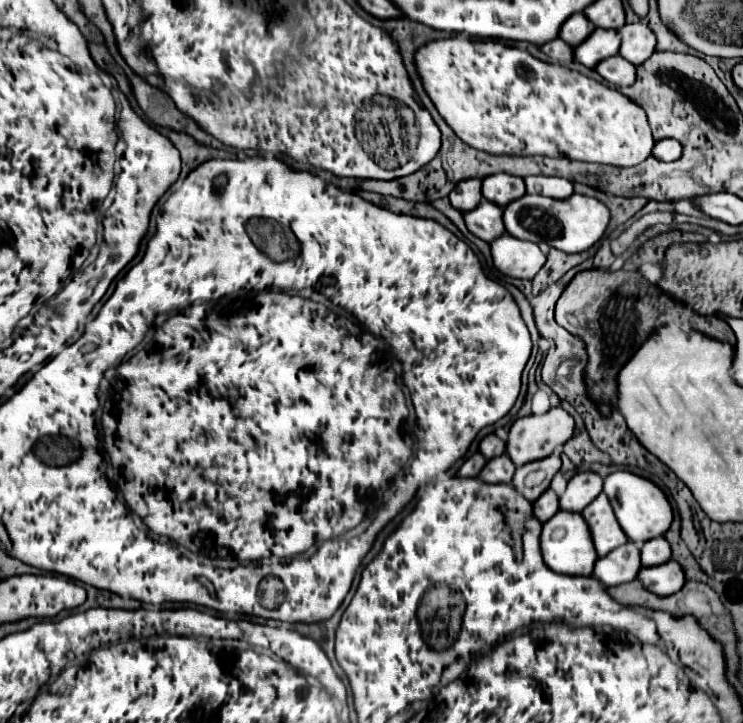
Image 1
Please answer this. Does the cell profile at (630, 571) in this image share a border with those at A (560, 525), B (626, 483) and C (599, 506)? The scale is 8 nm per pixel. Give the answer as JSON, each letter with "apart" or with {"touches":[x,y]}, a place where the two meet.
{"A":{"touches":[594,565]},"B":{"touches":[634,542]},"C":{"touches":[613,549]}}

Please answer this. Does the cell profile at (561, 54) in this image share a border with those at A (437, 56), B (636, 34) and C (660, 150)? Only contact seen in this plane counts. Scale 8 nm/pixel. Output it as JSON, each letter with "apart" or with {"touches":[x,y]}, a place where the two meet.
{"A":{"touches":[558,64]},"B":"apart","C":"apart"}

